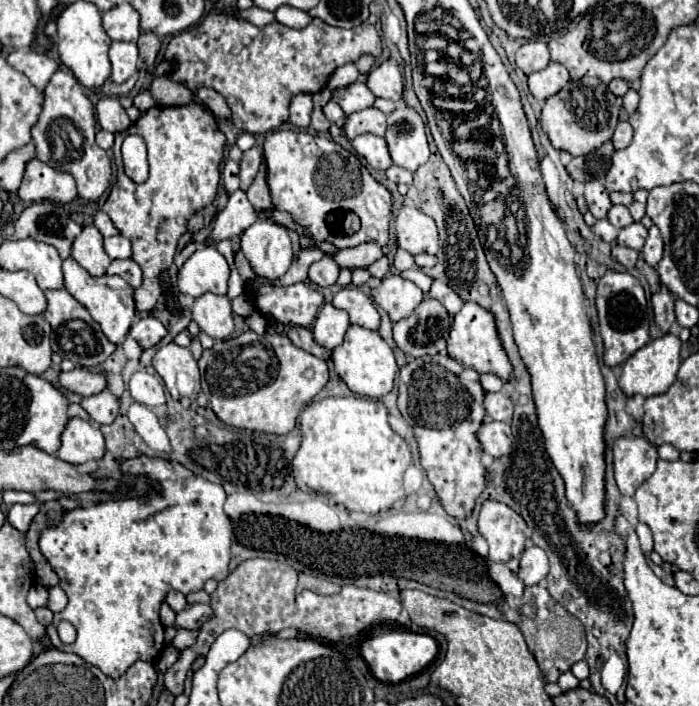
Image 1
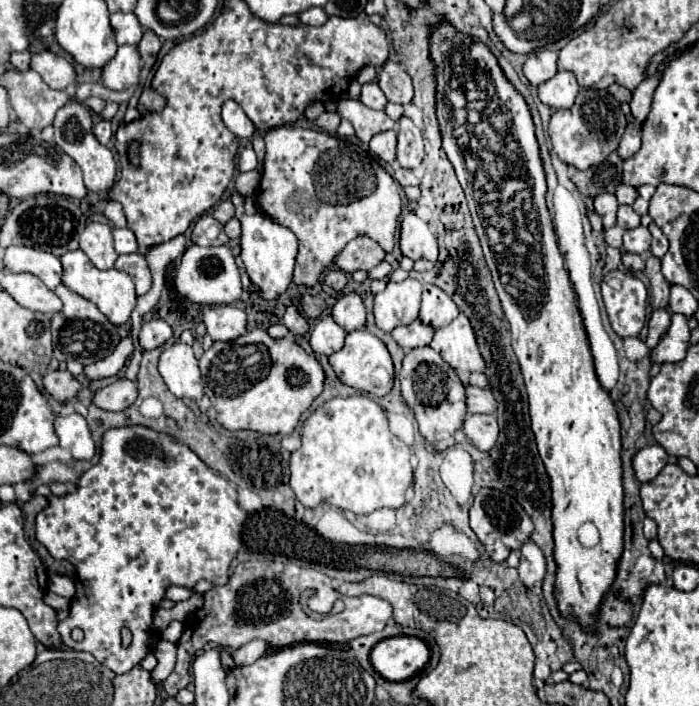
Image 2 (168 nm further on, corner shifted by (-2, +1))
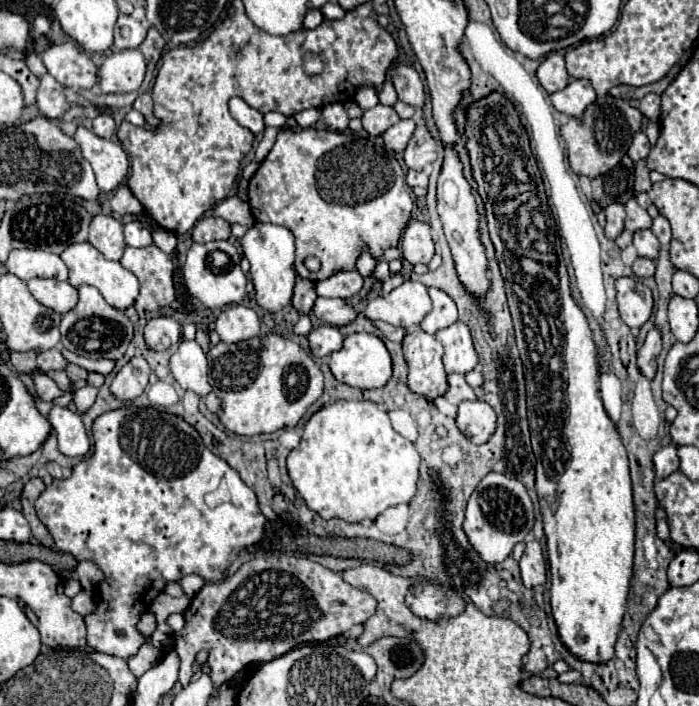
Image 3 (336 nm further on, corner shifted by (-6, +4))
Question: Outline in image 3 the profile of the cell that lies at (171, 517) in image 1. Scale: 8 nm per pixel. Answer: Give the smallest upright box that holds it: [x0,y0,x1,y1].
[36,406,266,660]

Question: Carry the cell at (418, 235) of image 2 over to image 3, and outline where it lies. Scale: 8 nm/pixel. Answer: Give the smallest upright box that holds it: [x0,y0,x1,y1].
[402,222,434,264]

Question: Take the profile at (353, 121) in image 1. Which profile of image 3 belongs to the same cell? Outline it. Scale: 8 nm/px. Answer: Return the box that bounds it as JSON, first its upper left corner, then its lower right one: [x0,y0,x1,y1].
[362,104,400,136]

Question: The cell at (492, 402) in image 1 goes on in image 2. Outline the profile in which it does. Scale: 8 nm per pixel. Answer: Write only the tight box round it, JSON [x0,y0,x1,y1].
[466,387,496,413]

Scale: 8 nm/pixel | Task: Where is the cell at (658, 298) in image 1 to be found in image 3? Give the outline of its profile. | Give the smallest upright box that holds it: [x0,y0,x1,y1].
[636,328,662,380]

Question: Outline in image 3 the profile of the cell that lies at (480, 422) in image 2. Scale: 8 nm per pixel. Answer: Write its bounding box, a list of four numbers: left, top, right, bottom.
[456,400,496,444]

